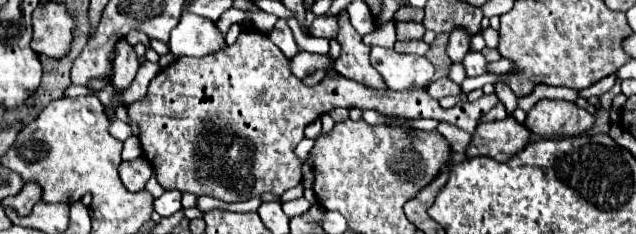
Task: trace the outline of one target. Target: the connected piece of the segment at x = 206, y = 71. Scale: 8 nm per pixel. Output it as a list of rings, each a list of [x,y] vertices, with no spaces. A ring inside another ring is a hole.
[[[256,29],[240,31],[234,45],[228,45],[226,51],[206,55],[202,59],[178,57],[166,69],[162,69],[148,87],[148,93],[142,101],[128,105],[128,119],[138,125],[138,139],[142,145],[144,159],[154,167],[156,179],[164,189],[188,191],[194,195],[208,195],[222,201],[246,201],[262,193],[272,193],[280,197],[284,191],[296,187],[302,181],[300,165],[302,161],[294,155],[294,147],[304,139],[304,127],[322,117],[324,113],[336,107],[360,107],[376,109],[382,115],[398,115],[406,119],[432,117],[438,121],[452,123],[466,133],[474,133],[480,115],[490,111],[498,103],[494,93],[482,95],[478,101],[468,103],[460,101],[452,109],[440,107],[426,91],[374,91],[358,81],[350,81],[336,73],[334,69],[326,71],[326,77],[314,87],[304,85],[290,71],[290,59],[270,41],[270,37]]]

